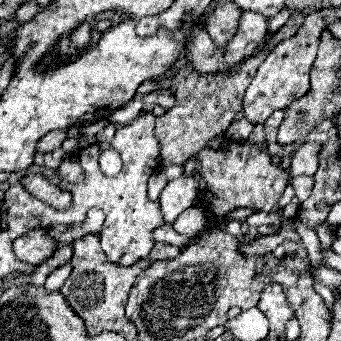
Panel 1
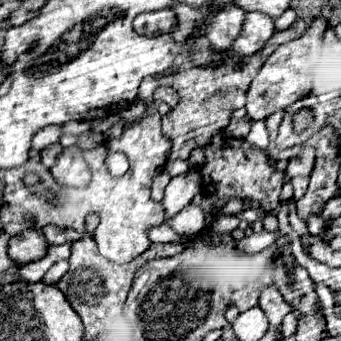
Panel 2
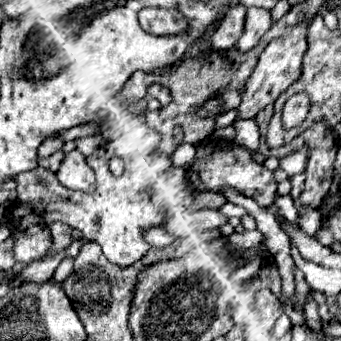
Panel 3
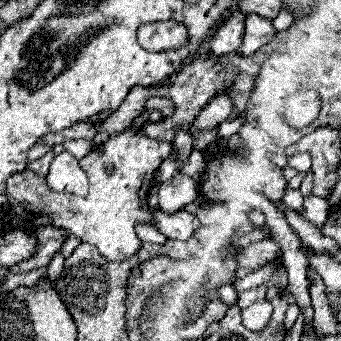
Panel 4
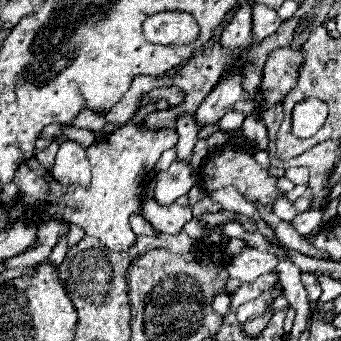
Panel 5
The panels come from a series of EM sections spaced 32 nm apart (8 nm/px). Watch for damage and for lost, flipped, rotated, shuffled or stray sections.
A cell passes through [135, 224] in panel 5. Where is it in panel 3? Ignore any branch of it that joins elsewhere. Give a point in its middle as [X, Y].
[158, 238]

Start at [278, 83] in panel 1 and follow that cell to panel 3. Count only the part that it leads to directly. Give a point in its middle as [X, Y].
[280, 65]

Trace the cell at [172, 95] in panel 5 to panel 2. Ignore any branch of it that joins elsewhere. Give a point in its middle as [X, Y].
[168, 96]

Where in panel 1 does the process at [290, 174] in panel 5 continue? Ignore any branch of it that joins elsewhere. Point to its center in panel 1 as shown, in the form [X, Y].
[306, 162]

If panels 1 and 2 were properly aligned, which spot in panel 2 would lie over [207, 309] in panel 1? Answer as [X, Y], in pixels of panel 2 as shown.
[207, 312]

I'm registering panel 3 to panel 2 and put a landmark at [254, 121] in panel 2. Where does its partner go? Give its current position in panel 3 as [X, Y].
[244, 122]

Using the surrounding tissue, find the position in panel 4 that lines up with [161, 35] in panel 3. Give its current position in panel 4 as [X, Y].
[157, 48]

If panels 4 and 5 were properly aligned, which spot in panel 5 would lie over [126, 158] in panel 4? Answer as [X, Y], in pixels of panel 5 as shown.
[129, 151]

